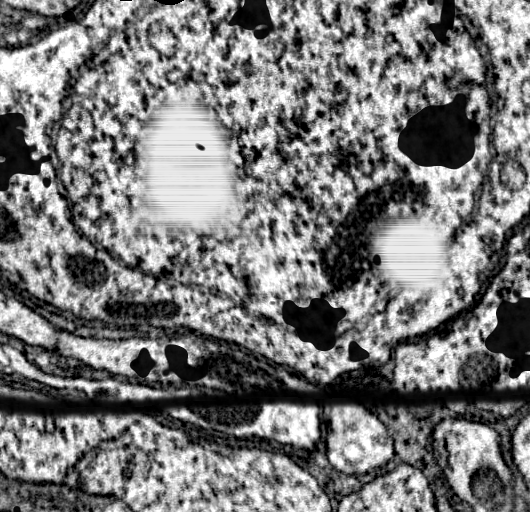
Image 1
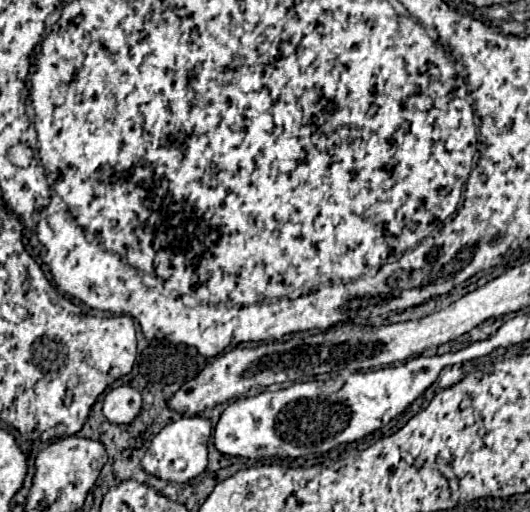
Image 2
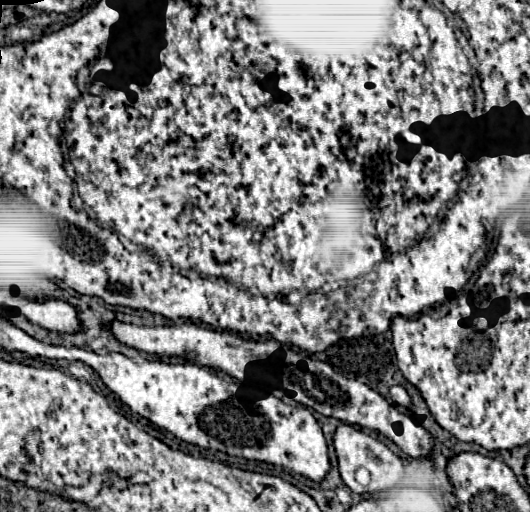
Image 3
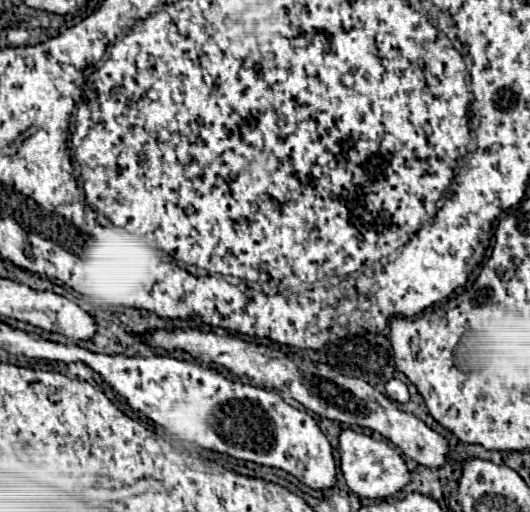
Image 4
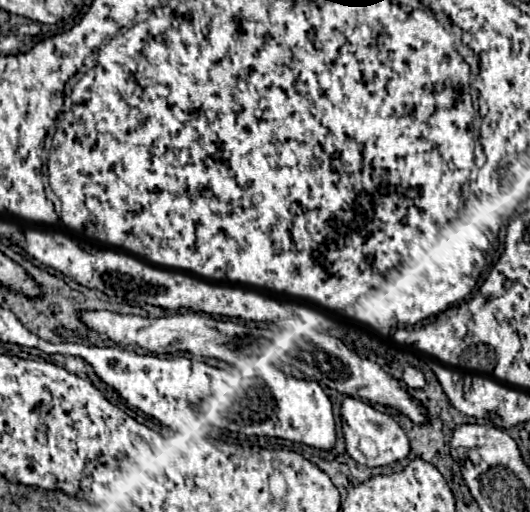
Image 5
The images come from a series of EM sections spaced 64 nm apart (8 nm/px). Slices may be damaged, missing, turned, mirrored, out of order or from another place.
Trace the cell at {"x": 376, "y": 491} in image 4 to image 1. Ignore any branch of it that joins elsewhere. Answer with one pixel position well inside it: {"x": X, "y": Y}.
{"x": 345, "y": 420}

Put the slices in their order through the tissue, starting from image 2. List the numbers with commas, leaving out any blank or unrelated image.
2, 1, 5, 3, 4

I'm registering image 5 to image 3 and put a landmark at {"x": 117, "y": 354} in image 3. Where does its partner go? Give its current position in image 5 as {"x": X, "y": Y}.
{"x": 116, "y": 347}

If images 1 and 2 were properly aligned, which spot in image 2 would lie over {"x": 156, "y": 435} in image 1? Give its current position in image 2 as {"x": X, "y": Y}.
{"x": 373, "y": 457}

